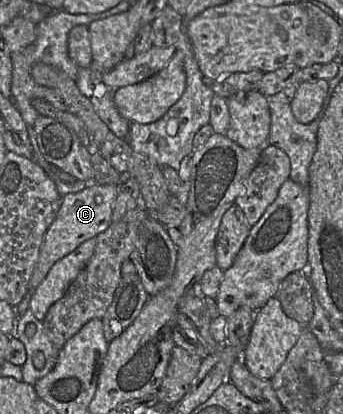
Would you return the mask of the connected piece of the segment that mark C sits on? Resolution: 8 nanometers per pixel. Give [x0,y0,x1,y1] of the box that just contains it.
[28,183,119,291]

